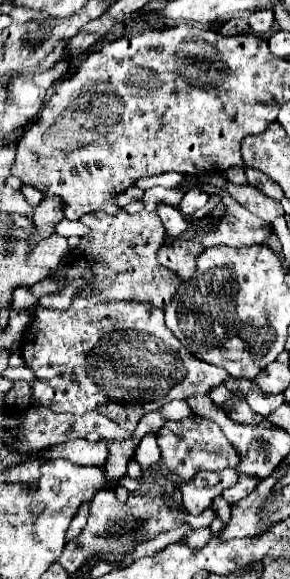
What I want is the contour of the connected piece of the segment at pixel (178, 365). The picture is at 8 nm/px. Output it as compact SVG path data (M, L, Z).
M95 290L77 298L69 310L37 308L33 322L21 338L21 356L35 372L35 384L31 384L29 400L31 406L43 406L53 412L69 414L85 414L87 410L95 410L119 424L123 430L135 430L141 412L137 408L127 408L125 404L137 396L153 398L155 410L161 410L161 406L171 400L187 400L195 394L209 394L229 378L225 370L205 364L181 346L181 342L165 326L161 308L147 302L101 300L99 292L101 290Z

